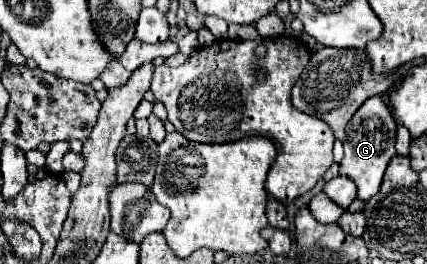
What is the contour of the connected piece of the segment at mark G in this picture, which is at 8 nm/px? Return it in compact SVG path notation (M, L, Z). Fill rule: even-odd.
M375 95L371 99L367 99L357 113L351 117L351 121L347 123L347 139L345 139L345 157L339 165L341 175L349 177L355 181L359 193L357 197L367 201L369 197L373 197L379 187L381 187L381 179L385 173L387 163L395 157L395 139L397 139L397 123L391 115L391 109L383 103L381 95Z

